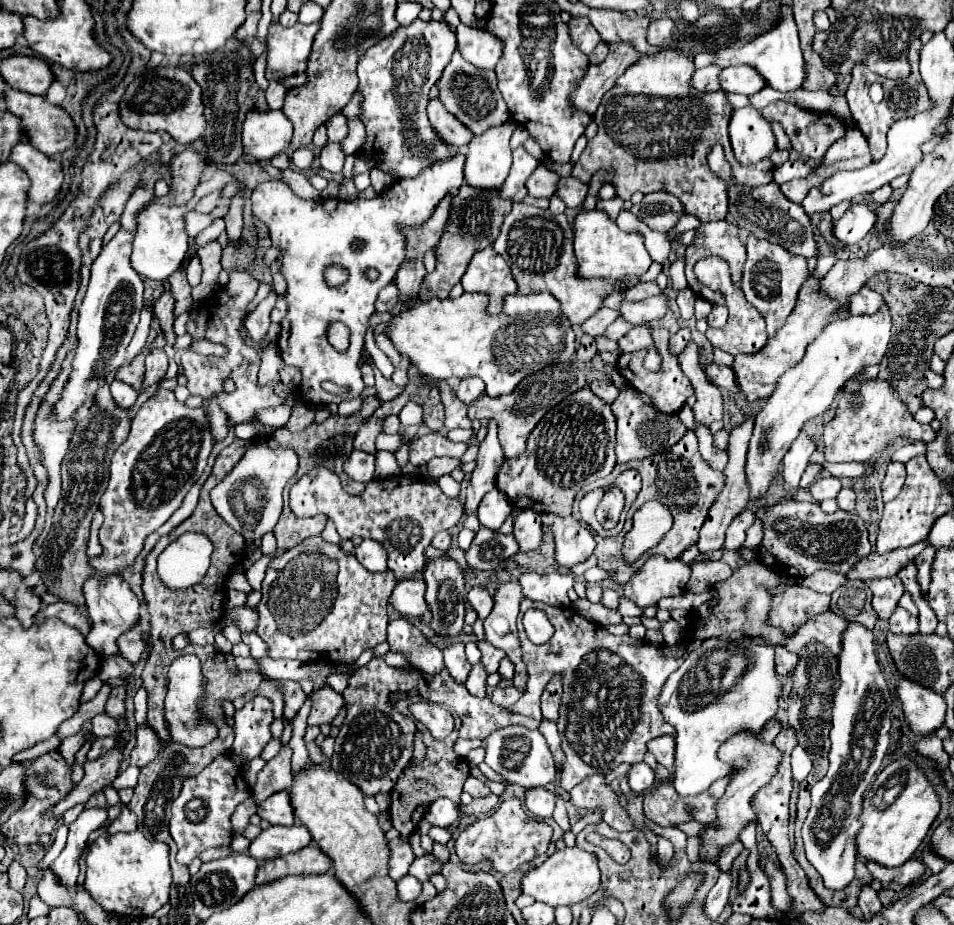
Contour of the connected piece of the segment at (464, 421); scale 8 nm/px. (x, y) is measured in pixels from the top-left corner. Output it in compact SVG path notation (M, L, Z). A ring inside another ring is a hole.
M439 382L439 392L441 392L441 400L445 404L445 426L447 428L471 428L471 420L467 416L467 408L459 402L459 398L455 398L455 392L451 390L451 386L447 382Z

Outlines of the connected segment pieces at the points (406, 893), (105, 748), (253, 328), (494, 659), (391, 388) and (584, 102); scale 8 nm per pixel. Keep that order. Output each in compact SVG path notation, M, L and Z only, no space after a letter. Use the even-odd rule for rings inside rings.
M403 876L399 882L397 882L397 890L399 890L399 898L403 902L409 902L409 900L415 900L419 894L421 894L421 882L413 876Z
M95 738L93 744L91 744L91 750L87 754L87 760L101 758L103 754L107 754L113 748L115 748L115 738Z
M271 290L271 294L247 316L247 320L245 320L245 328L247 328L247 332L249 332L249 336L259 344L259 348L263 350L263 348L267 348L267 346L273 346L271 342L267 342L267 340L263 340L263 336L265 336L265 332L267 332L267 328L269 328L269 314L271 314L271 310L273 310L273 306L275 306L275 302L277 302L277 292L275 290Z
M479 642L479 650L481 650L481 656L483 656L481 662L483 662L487 674L497 672L499 662L505 658L505 652L499 650L499 648L495 648L495 646L491 646L489 642Z
M373 362L370 363L370 366L375 373L375 390L377 390L377 398L379 398L381 402L393 400L397 394L401 394L401 392L403 392L403 388L395 386L391 380L385 380Z
M615 42L609 44L609 54L607 58L597 64L589 66L587 74L583 76L581 84L577 86L575 94L571 94L571 104L579 110L585 110L587 114L595 114L603 94L611 90L617 82L617 78L633 66L641 54L635 50L635 46L627 42Z

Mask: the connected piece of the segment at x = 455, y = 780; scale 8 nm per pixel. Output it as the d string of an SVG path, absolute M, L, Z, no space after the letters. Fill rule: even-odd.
M455 714L455 727L453 732L443 740L433 739L428 730L421 730L423 742L427 746L426 757L423 762L416 766L407 767L407 770L399 776L399 782L395 786L395 790L391 792L391 822L393 828L397 828L401 832L401 836L409 836L411 832L415 832L417 822L421 816L417 816L417 812L427 810L427 806L431 806L431 802L435 798L447 796L447 798L455 798L455 802L459 804L459 794L463 792L463 784L465 778L469 776L469 766L463 758L459 758L453 752L453 742L459 738L459 729L461 720Z

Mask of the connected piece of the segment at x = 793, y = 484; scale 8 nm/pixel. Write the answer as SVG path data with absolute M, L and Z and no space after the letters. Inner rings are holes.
M799 434L797 440L793 442L791 450L785 454L783 458L783 466L781 466L781 478L785 480L785 488L793 490L799 486L799 478L805 472L811 454L817 450L813 438L809 434Z

